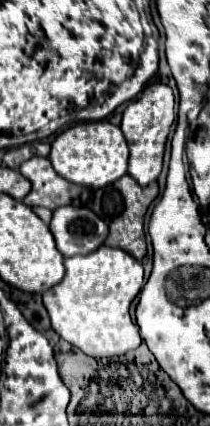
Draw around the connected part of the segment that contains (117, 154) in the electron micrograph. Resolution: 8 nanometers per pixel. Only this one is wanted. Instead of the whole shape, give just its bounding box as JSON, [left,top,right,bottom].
[48,121,128,189]

